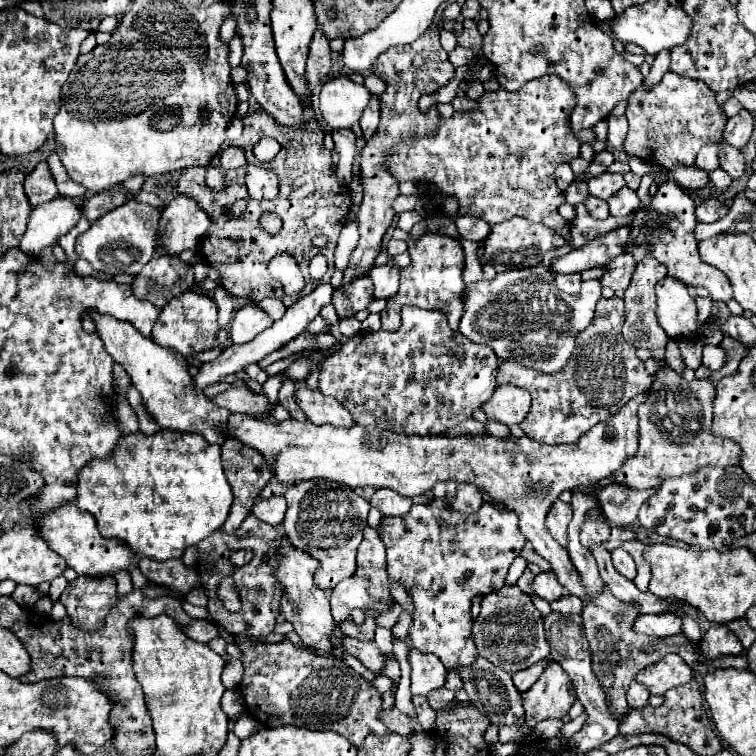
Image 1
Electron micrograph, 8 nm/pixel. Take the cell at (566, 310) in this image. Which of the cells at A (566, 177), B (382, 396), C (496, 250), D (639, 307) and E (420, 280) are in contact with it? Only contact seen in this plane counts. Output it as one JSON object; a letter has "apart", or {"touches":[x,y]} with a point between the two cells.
{"A":"apart","B":{"touches":[479,343]},"C":{"touches":[518,268]},"D":"apart","E":{"touches":[463,307]}}

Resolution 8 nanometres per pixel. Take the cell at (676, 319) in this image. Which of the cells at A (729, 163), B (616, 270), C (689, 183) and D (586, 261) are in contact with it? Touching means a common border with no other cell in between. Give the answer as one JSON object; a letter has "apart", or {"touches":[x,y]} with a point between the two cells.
{"A":"apart","B":"apart","C":"apart","D":"apart"}

